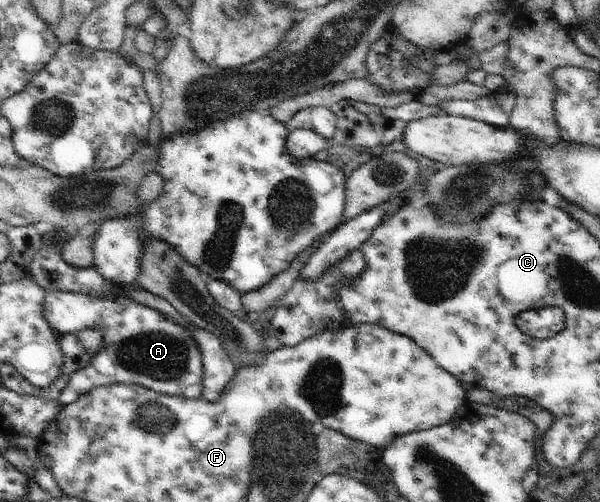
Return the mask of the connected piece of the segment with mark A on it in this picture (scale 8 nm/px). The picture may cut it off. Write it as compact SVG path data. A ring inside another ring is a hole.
M58 290L46 293L43 308L44 317L55 333L76 333L92 326L103 331L100 351L86 367L70 376L58 396L57 402L62 408L95 387L117 383L137 383L168 395L201 397L204 370L199 347L187 328L159 311L114 293L92 298Z

